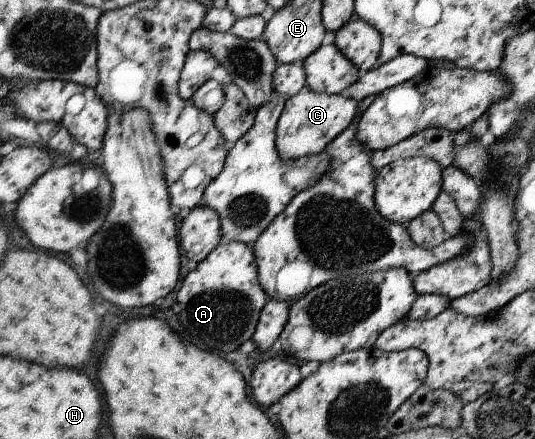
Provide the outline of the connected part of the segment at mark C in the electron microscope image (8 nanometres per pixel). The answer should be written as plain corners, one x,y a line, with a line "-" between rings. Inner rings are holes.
305,86
284,104
277,126
277,149
283,160
318,155
346,130
360,115
357,101
344,94
330,95
313,92

